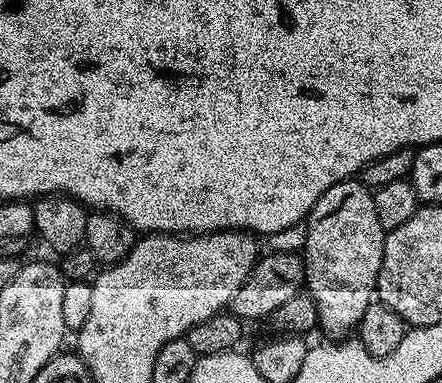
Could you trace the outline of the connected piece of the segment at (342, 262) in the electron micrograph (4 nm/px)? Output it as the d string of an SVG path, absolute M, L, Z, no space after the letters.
M349 216L308 217L303 259L305 283L309 297L317 307L320 331L325 331L330 341L341 342L349 331L360 325L363 314L375 300L375 272L365 265L361 244L369 244L373 236L365 220L352 220Z

